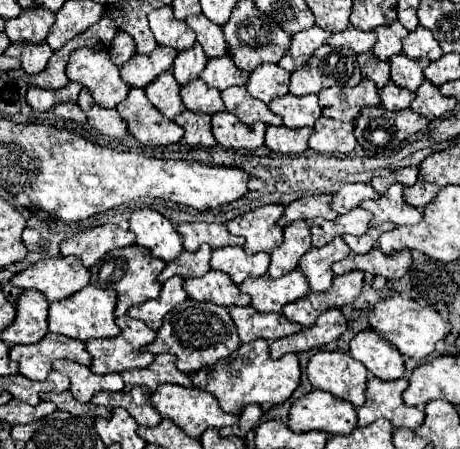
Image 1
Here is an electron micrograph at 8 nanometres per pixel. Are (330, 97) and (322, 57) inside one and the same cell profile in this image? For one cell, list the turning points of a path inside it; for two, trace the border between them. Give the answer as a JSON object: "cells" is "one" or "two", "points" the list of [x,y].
{"cells":"two","points":[[318,95],[321,90],[331,86],[355,87],[364,79]]}

